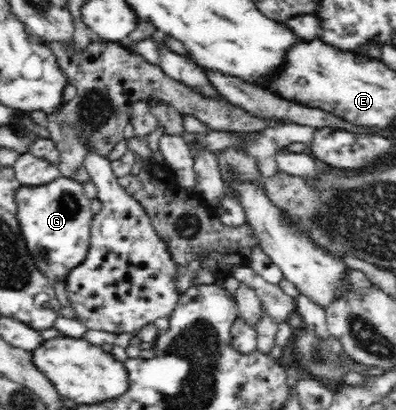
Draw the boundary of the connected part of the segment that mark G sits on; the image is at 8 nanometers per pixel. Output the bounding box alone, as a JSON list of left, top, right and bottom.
[16,175,94,281]

